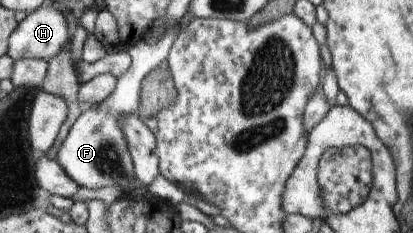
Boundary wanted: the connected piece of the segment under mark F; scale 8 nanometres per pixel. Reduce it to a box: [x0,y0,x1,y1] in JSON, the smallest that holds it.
[54,20,182,190]

